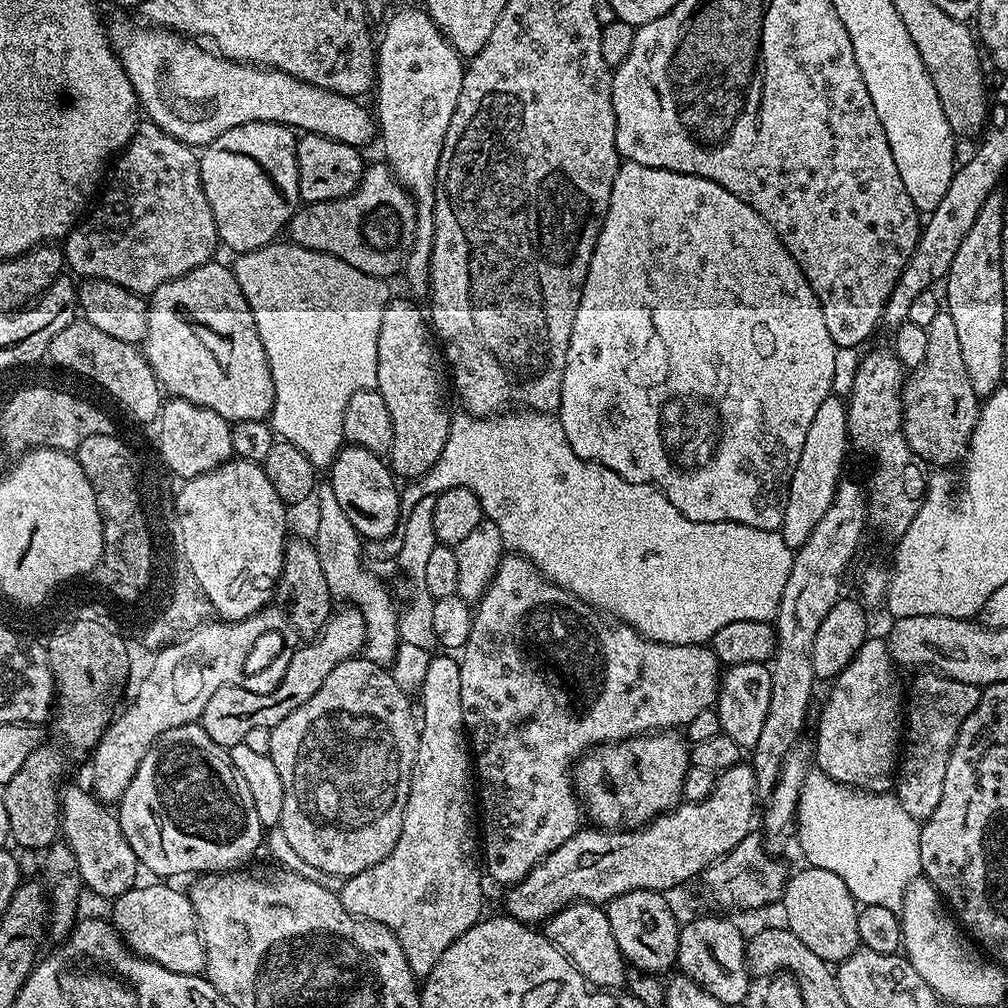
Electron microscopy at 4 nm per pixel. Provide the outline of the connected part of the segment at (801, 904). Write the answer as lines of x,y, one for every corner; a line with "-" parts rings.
804,866
797,873
791,873
780,899
781,906
785,927
824,961
839,964
860,947
859,907
838,874
814,866

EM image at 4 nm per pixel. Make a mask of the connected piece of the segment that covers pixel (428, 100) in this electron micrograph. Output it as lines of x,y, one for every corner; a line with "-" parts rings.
423,7
394,12
383,25
384,37
378,40
378,51
375,53
374,88
377,92
374,116
378,121
379,139
384,139
387,163
400,185
412,193
416,204
416,233
412,249
404,259
402,276
408,279
414,291
427,293
428,268
432,265
436,229
436,171
450,118
454,118
454,110
458,106
466,64

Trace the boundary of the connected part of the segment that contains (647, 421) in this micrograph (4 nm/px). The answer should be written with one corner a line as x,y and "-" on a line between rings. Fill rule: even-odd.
631,162
621,163
618,174
614,178
614,186
610,194
610,206
607,214
604,215
604,224
598,234
596,249
590,258
586,282
580,288
578,310
574,314
574,330
570,330
570,350
566,354
566,374
562,378
558,419
562,430
566,430
566,442
570,442
570,450
574,450
574,454
578,454
578,458
593,460
594,463
614,470
619,476
627,480
641,480
659,488
663,496
682,515
694,522
710,522
713,524
714,522
729,520
746,526
754,526
758,530
775,532
784,520
784,503
788,500
788,487
792,481
794,470
798,466
802,446
806,446
806,434
810,430
810,421
814,419
814,414
817,412
818,406
822,406
824,399
833,395
832,379
836,376
836,355
838,355
836,343
830,338
830,330
826,330
826,318
822,318
822,306
818,302
810,282
806,282
798,262
794,262
788,248
780,241
775,230
761,218
758,210
754,210
746,202
742,202
742,198
730,194
730,190
718,186
718,182
710,182
706,178
698,178
690,174
678,174
661,168
647,168

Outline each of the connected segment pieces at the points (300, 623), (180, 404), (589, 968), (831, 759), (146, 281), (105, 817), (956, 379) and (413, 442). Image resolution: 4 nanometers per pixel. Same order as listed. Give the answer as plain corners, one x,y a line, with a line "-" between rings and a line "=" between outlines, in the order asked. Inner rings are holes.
292,538
285,543
282,571
280,571
280,580
276,584
274,596
281,605
292,604
292,609
289,607
286,615
291,631
293,633
296,631
301,636
301,641
314,640
323,632
326,622
332,617
334,599
327,588
319,554
315,552
311,539
=
177,396
165,399
158,417
159,424
158,442
163,446
168,458
164,464
168,472
173,477
180,476
181,481
193,480
196,476
212,472
233,459
230,446
232,424
222,418
222,414
214,414
214,410
206,406
198,406
=
583,902
568,904
546,921
542,931
549,942
582,973
591,987
597,990
620,990
625,987
629,965
618,950
614,930
610,930
610,918
601,905
=
869,638
862,642
862,646
854,654
854,658
845,668
835,676
831,681
832,689
828,692
828,701
824,704
824,709
820,712
820,721
816,724
816,756
814,752
814,764
819,771
825,772
830,778
834,778
840,784
846,784
850,788
859,788
862,792
888,792
894,784
894,773
898,768
898,753
902,748
902,721
906,711
906,692
902,687
900,689
900,680
896,677
898,665
892,659
890,650
888,649
887,639
=
137,123
136,133
118,159
100,205
87,213
88,220
87,216
81,219
68,233
62,251
67,267
73,268
77,277
114,282
137,294
151,294
158,286
215,257
216,219
202,190
197,153
157,124
=
87,787
66,788
62,792
62,840
72,849
78,862
83,887
96,896
107,898
121,896
126,890
137,887
138,861
130,842
126,842
122,834
119,819
113,813
111,816
=
947,310
934,314
934,322
930,322
926,358
922,358
922,366
911,369
907,373
904,387
900,389
900,401
904,411
904,437
910,442
910,450
925,465
944,470
963,457
972,431
980,417
981,397
974,394
970,386
970,377
966,374
966,366
962,362
962,349
958,342
958,330
954,326
954,318
950,318
=
389,299
386,310
382,310
375,389
386,401
386,410
390,410
390,422
394,426
390,453
393,473
400,478
425,476
434,462
438,462
452,425
453,413
448,412
450,376
425,309
423,312
408,300

